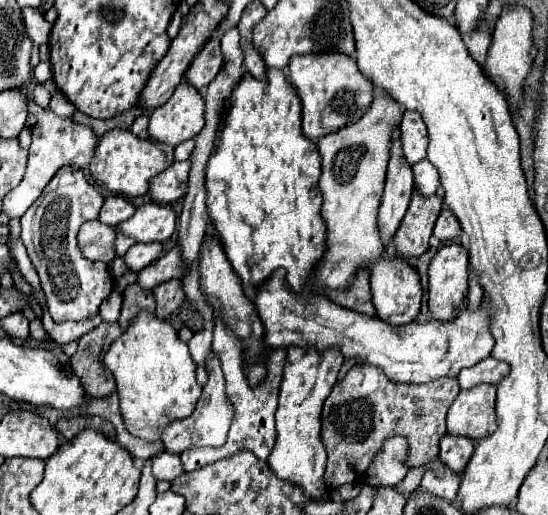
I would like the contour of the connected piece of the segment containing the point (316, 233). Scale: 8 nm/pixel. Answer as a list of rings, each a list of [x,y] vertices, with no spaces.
[[[268,68],[266,70],[266,78],[258,80],[254,76],[250,76],[248,72],[238,80],[238,84],[234,86],[234,90],[230,92],[230,96],[224,100],[226,102],[226,120],[224,120],[224,128],[222,134],[216,140],[214,152],[210,154],[210,160],[206,164],[206,208],[210,214],[212,224],[216,226],[218,238],[224,246],[224,252],[234,268],[234,272],[242,278],[244,284],[250,286],[260,286],[262,280],[268,278],[268,274],[272,274],[276,268],[284,268],[286,270],[286,280],[290,284],[290,288],[302,290],[306,284],[306,278],[312,270],[312,266],[318,262],[318,258],[322,258],[324,250],[326,250],[326,222],[322,218],[320,206],[322,206],[322,194],[318,190],[318,180],[322,174],[322,162],[320,162],[320,154],[316,148],[316,142],[308,140],[302,134],[302,104],[298,98],[298,92],[294,92],[294,86],[288,82],[286,74],[278,68]]]

